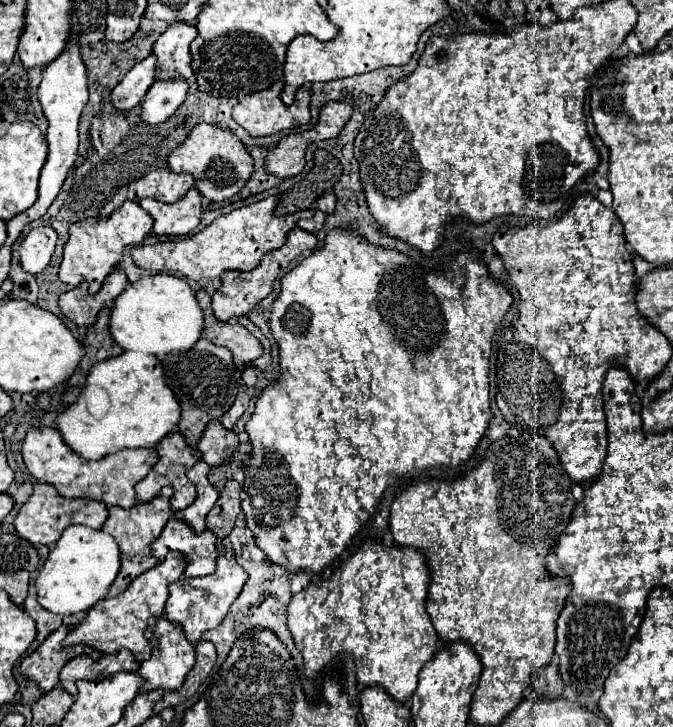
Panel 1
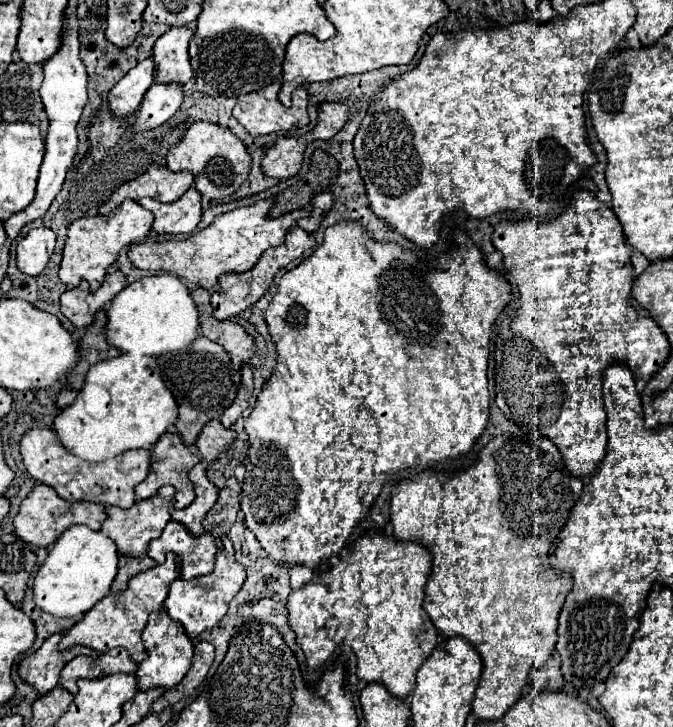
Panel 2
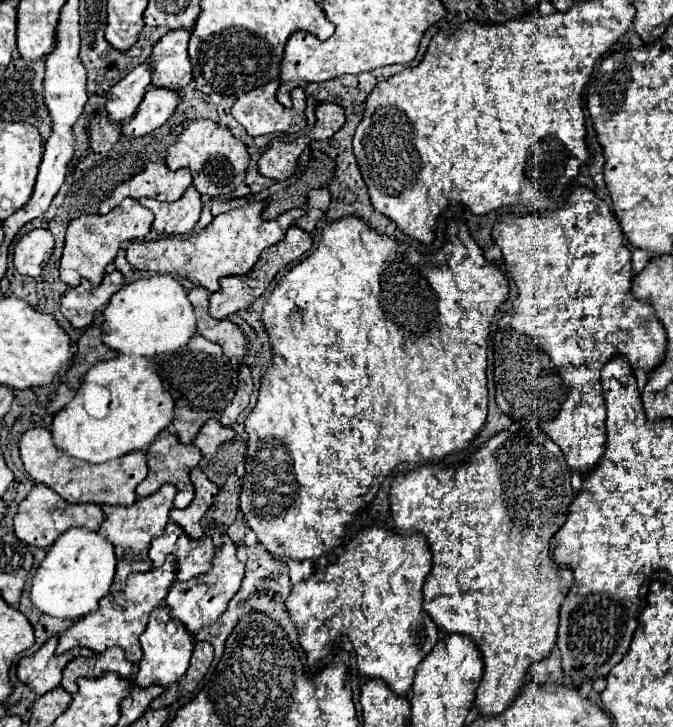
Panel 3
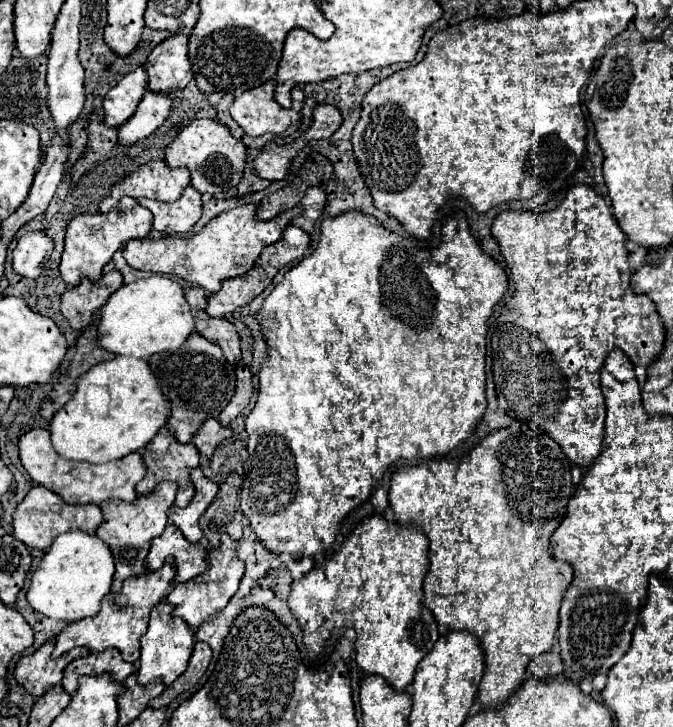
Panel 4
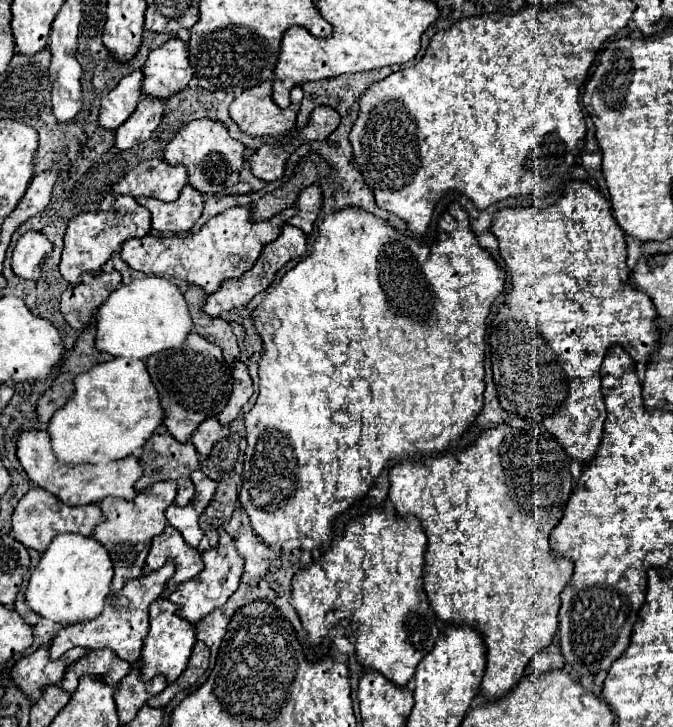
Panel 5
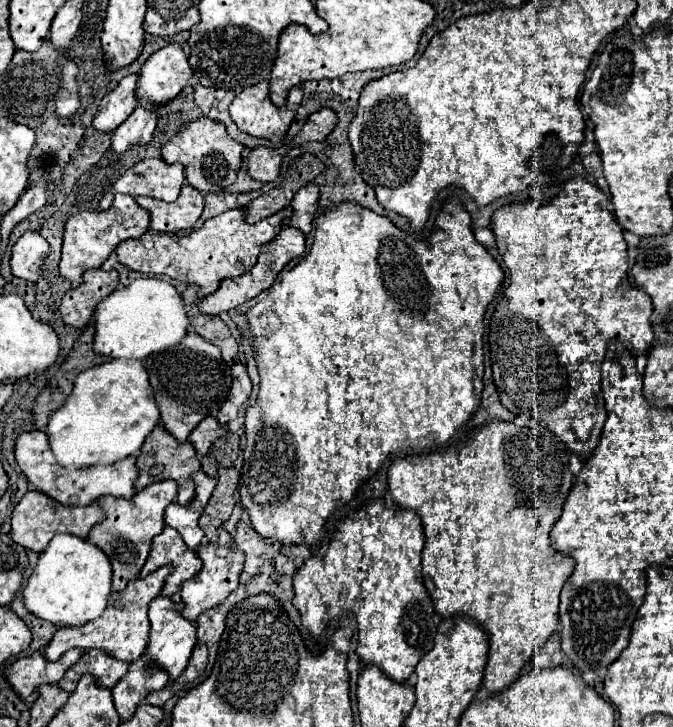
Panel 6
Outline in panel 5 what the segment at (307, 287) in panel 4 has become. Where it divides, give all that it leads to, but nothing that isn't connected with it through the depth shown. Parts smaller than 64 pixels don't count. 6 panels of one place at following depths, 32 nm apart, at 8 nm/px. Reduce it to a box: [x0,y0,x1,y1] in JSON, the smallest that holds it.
[240,204,506,552]

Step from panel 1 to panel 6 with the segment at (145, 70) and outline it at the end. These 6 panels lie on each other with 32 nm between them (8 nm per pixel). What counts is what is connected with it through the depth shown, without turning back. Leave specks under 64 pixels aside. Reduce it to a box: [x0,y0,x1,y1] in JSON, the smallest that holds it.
[94,74,138,132]

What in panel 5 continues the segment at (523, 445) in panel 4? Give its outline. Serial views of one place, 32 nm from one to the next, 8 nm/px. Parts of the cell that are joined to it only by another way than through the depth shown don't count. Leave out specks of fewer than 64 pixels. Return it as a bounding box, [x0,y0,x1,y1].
[388,426,574,702]

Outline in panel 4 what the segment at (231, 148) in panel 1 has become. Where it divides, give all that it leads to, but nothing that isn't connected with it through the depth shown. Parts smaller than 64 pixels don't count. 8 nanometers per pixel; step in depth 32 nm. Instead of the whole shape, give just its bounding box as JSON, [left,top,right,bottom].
[166,120,246,194]

